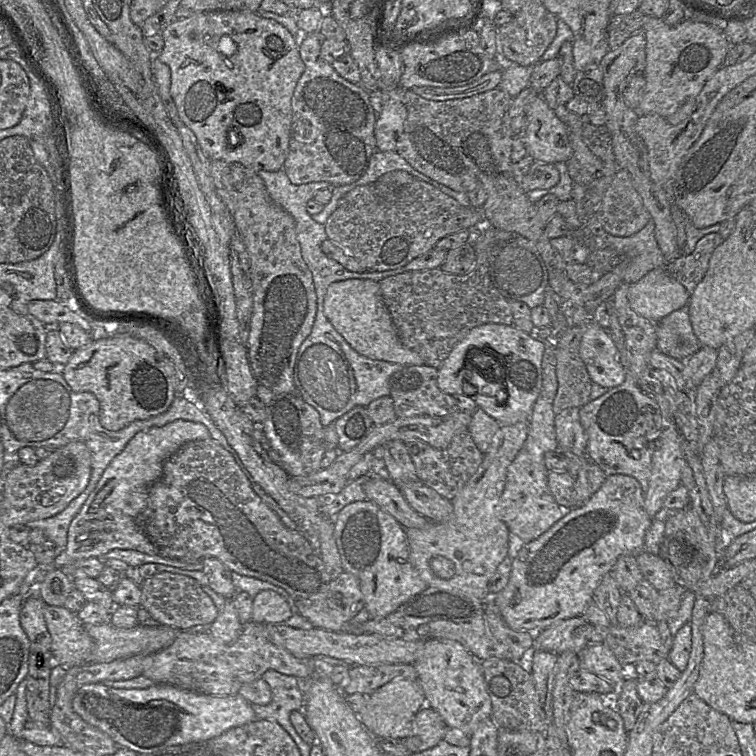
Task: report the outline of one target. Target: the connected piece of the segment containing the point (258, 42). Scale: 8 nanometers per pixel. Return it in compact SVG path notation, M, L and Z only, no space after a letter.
M210 11L194 13L183 19L176 18L161 32L161 36L164 39L164 47L159 54L153 54L153 56L158 57L160 61L169 66L171 70L170 93L177 107L179 118L194 132L204 154L211 161L224 160L231 163L240 163L255 172L282 170L289 153L292 96L305 67L299 55L299 45L291 32L280 23L263 18L256 12Z

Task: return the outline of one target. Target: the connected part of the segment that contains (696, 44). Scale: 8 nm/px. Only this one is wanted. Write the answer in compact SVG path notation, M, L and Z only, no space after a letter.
M643 16L642 30L646 39L645 88L637 110L640 114L657 114L672 124L678 124L693 111L696 97L707 80L723 65L731 44L723 33L723 25L712 26L688 18L675 26L668 26L662 18Z

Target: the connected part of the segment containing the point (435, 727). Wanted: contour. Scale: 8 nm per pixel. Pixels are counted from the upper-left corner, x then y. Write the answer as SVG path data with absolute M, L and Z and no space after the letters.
M425 705L412 720L410 733L405 739L406 748L410 754L433 748L443 739L445 727L442 717Z

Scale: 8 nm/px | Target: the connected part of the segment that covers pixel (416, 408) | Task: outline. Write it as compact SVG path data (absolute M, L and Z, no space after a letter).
M429 365L404 366L390 379L390 396L394 402L397 417L428 415L443 417L460 411L458 398L446 394L438 387L438 368Z

